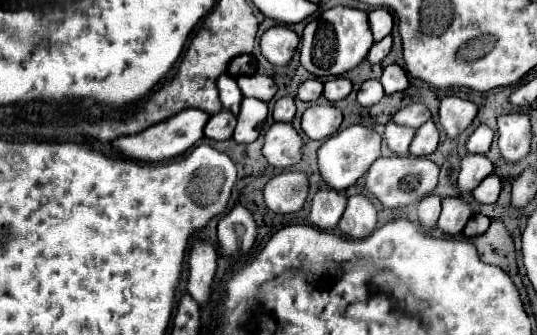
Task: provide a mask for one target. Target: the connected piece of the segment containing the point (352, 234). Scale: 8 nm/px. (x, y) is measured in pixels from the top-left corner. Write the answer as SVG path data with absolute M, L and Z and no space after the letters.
M355 194L347 202L347 210L339 220L339 230L349 238L365 238L375 230L377 224L377 210L373 202L363 196Z

